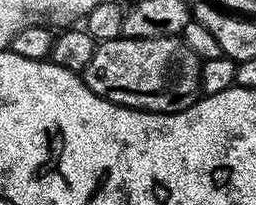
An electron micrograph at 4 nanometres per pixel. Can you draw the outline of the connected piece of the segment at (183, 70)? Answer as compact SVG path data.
M119 36L110 41L98 41L88 67L80 76L84 84L100 99L108 99L129 109L139 109L145 113L179 113L192 107L202 93L200 73L202 60L185 45L181 36L161 37L160 39L128 39Z

